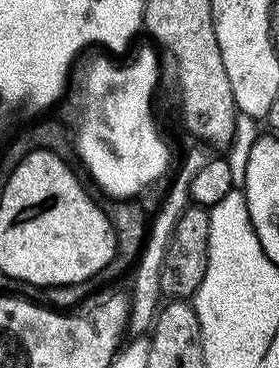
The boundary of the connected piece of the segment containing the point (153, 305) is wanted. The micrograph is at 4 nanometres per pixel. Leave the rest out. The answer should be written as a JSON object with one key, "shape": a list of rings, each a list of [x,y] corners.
{"shape":[[[194,144],[194,147],[186,154],[186,159],[182,162],[182,167],[178,170],[178,175],[174,178],[174,183],[170,186],[170,191],[166,194],[166,199],[162,202],[162,207],[158,210],[158,215],[153,215],[152,221],[148,226],[146,235],[146,245],[142,247],[141,254],[136,259],[136,265],[133,267],[134,274],[134,290],[129,291],[130,295],[130,325],[131,331],[138,336],[145,335],[147,331],[153,327],[155,317],[159,312],[160,303],[163,301],[164,295],[160,288],[160,268],[164,264],[164,256],[166,249],[170,243],[172,232],[176,228],[176,220],[185,212],[187,206],[191,205],[190,185],[192,180],[196,180],[196,172],[200,172],[200,168],[204,168],[204,164],[208,164],[212,154],[205,145]]]}

